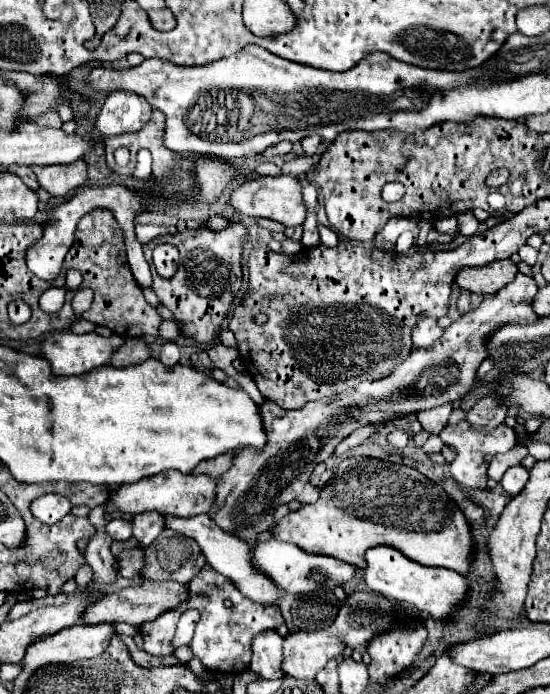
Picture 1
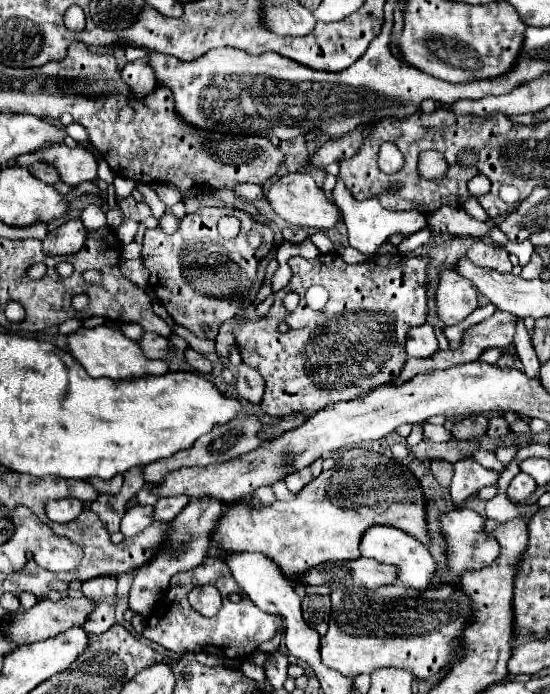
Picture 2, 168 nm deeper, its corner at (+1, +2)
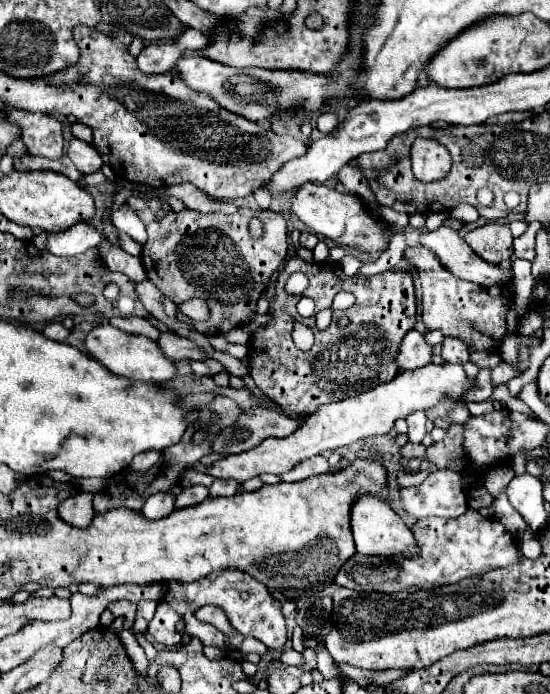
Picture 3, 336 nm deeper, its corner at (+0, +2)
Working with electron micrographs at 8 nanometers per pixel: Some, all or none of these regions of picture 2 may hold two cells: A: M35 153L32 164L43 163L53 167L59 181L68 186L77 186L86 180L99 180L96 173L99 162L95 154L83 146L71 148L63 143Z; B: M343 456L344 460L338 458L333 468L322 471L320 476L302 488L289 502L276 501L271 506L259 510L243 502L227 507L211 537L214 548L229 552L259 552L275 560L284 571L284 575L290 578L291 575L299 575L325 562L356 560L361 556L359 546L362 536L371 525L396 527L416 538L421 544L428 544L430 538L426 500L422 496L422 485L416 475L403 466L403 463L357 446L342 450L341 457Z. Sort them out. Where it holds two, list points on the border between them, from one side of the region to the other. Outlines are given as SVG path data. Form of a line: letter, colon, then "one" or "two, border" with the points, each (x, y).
A: one
B: one

